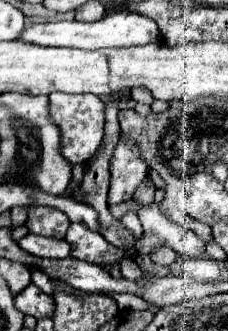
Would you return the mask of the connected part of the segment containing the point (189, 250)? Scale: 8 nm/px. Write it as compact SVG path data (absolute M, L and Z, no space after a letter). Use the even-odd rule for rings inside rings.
M157 203L141 209L137 215L143 225L143 239L135 243L139 253L147 255L157 247L171 247L187 259L193 259L205 253L205 243L191 229L181 227L169 221L167 217L163 217Z

